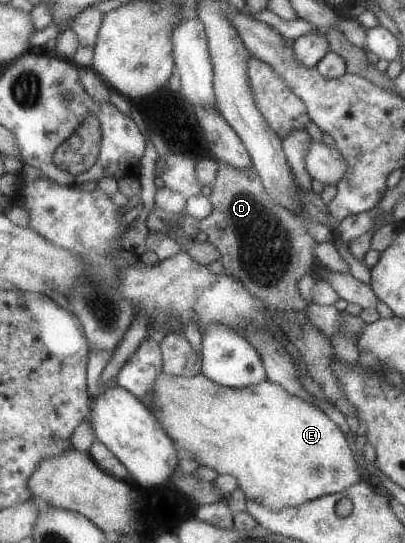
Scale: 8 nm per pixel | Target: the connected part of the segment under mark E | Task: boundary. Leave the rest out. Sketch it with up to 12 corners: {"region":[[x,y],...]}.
{"region":[[163,373],[153,416],[280,512],[361,473],[342,429],[270,380]]}

